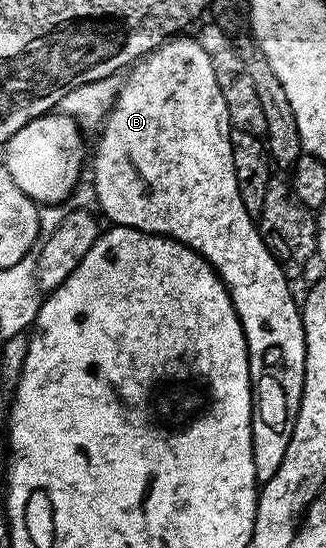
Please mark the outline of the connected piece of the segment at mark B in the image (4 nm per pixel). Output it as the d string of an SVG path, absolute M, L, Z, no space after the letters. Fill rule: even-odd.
M173 37L166 43L160 44L150 55L145 55L127 72L124 84L116 95L116 101L108 110L108 116L99 128L100 140L96 143L96 156L91 156L90 182L96 187L96 202L99 209L104 210L104 215L109 224L118 227L133 227L151 235L164 235L168 239L176 239L185 243L190 249L199 251L200 256L207 261L219 274L220 280L228 288L228 295L232 298L234 309L240 318L240 324L246 337L248 350L248 372L252 382L252 456L254 457L254 473L257 484L264 484L278 473L278 465L282 465L282 457L286 457L286 445L290 445L294 425L298 417L298 409L302 401L302 385L304 384L304 366L306 365L306 341L304 340L304 320L298 299L292 296L290 280L278 265L278 261L266 249L260 236L257 220L242 205L242 197L238 193L238 181L234 181L234 157L230 149L230 133L234 129L228 121L226 101L222 97L222 89L218 89L218 80L214 78L214 65L212 64L212 51L204 48L196 39L188 37Z

